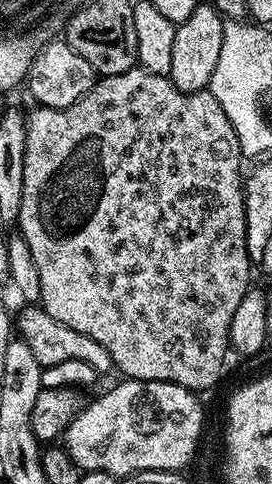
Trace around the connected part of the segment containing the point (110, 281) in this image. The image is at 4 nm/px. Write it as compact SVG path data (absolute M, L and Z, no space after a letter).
M139 67L130 71L122 71L122 75L100 77L96 84L90 87L90 91L86 91L86 95L82 95L82 99L78 99L78 103L70 103L70 107L65 109L36 107L33 110L32 114L31 112L27 114L25 123L25 167L22 169L22 203L18 220L18 228L20 227L18 233L19 236L26 239L26 247L30 247L30 255L34 255L34 264L38 267L38 279L42 279L39 304L50 315L50 319L58 319L58 323L66 323L66 327L74 327L74 331L82 331L82 335L90 335L90 339L94 339L94 343L102 343L102 347L106 347L106 351L110 355L113 366L117 370L121 369L125 378L134 381L169 381L193 391L210 388L219 379L220 372L224 369L224 356L230 353L228 336L230 335L231 320L234 311L238 308L238 303L242 302L243 296L249 291L250 282L248 280L251 279L252 273L254 274L254 266L248 257L248 224L244 214L242 173L240 177L242 154L238 135L234 135L234 127L230 123L230 119L226 119L226 111L222 111L218 99L214 99L212 93L207 91L183 93L178 91L178 87L174 87L174 83L168 77L154 75Z

